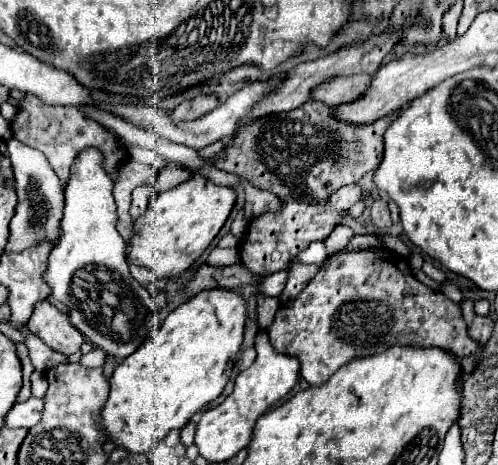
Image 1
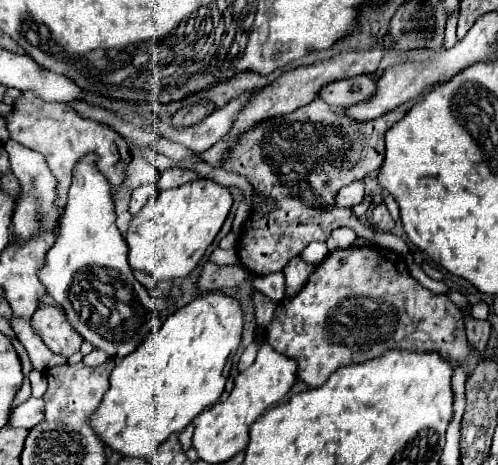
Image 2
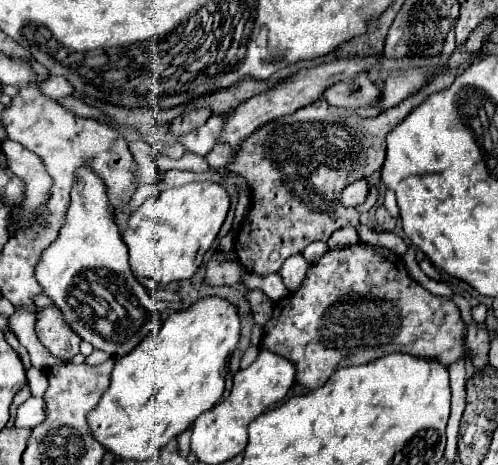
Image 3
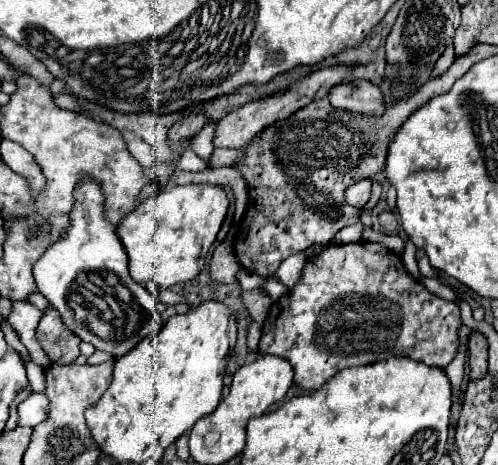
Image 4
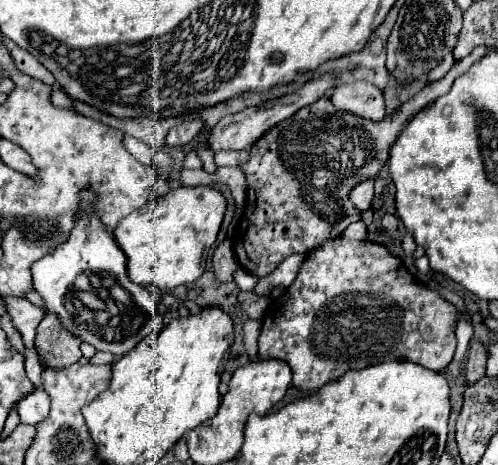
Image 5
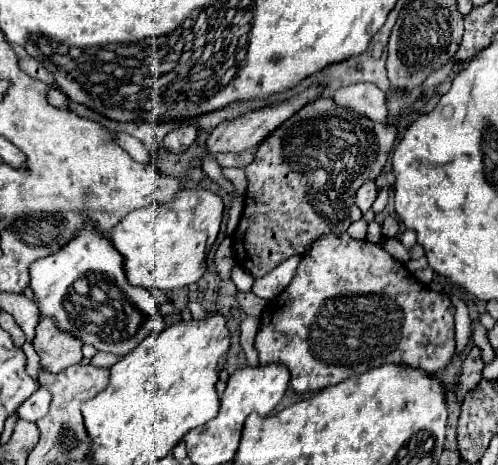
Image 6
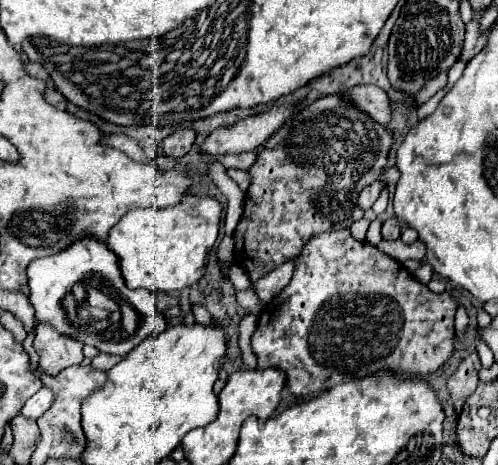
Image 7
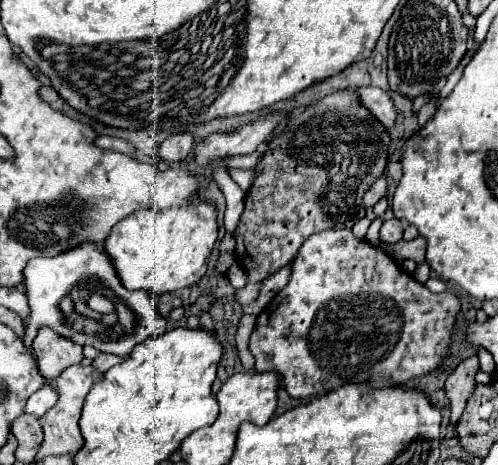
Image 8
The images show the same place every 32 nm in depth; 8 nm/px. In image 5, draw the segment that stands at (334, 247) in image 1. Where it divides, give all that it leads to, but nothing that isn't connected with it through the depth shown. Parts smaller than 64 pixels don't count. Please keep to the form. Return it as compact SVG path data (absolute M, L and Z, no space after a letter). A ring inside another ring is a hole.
M358 220L358 222L350 224L350 226L344 230L342 236L352 238L352 240L362 240L362 238L366 238L366 224L364 224L362 220Z

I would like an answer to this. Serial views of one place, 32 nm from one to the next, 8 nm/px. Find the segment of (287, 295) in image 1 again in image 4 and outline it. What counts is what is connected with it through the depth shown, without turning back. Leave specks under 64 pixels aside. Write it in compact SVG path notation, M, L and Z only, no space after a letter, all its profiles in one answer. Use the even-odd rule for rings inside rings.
M292 254L292 256L288 256L288 260L284 260L280 264L280 268L274 272L276 280L282 282L286 288L294 288L296 282L300 280L304 262L306 262L306 254Z

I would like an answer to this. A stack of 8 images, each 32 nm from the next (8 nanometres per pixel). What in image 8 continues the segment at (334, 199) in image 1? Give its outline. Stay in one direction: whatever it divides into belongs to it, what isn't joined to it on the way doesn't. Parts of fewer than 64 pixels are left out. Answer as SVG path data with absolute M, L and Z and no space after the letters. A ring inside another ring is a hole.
M378 178L372 186L370 186L370 190L364 194L364 206L374 206L378 200L382 200L382 198L386 198L388 196L388 182L386 182L386 178Z

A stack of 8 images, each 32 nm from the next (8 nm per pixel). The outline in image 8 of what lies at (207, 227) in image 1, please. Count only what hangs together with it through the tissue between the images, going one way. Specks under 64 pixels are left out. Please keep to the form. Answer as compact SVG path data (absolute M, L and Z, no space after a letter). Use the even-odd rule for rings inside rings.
M194 200L188 206L182 208L168 208L168 210L140 210L112 228L112 234L104 242L104 252L112 258L112 266L116 268L116 276L120 276L120 282L128 290L146 290L148 294L160 296L166 292L176 292L186 286L196 284L204 274L208 266L210 252L214 248L218 236L218 222L216 222L216 208L212 204L206 204L202 200Z

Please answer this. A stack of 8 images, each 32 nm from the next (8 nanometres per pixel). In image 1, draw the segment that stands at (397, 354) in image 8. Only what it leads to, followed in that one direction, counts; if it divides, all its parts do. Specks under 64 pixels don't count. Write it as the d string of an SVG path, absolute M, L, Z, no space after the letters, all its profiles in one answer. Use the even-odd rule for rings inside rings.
M384 246L332 254L294 300L280 304L274 322L268 326L266 332L276 352L298 358L300 376L310 386L324 384L340 366L348 364L350 360L380 354L396 344L418 348L440 348L456 356L458 362L464 356L482 350L472 338L468 338L468 328L462 318L460 306L448 300L442 292L434 292L428 286L420 284L412 276L406 258Z

